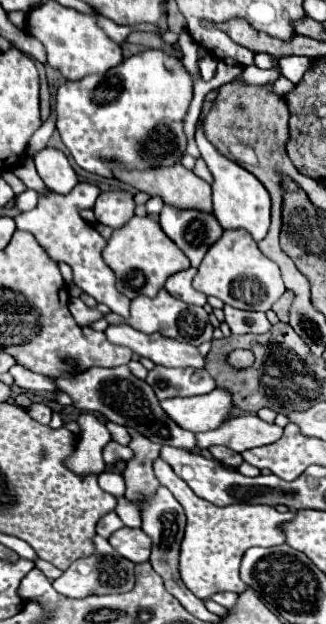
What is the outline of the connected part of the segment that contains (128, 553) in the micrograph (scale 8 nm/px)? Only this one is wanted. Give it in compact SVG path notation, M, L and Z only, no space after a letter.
M123 527L109 537L109 543L121 557L133 563L149 561L149 537L141 529Z

